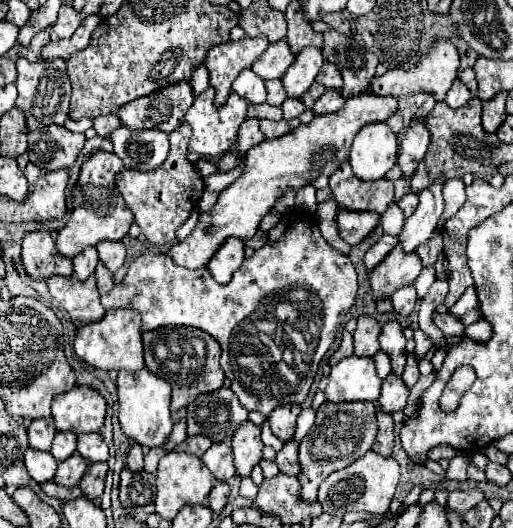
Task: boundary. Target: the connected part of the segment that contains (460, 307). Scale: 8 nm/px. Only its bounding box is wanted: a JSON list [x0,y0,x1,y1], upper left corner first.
[449,287,479,317]

